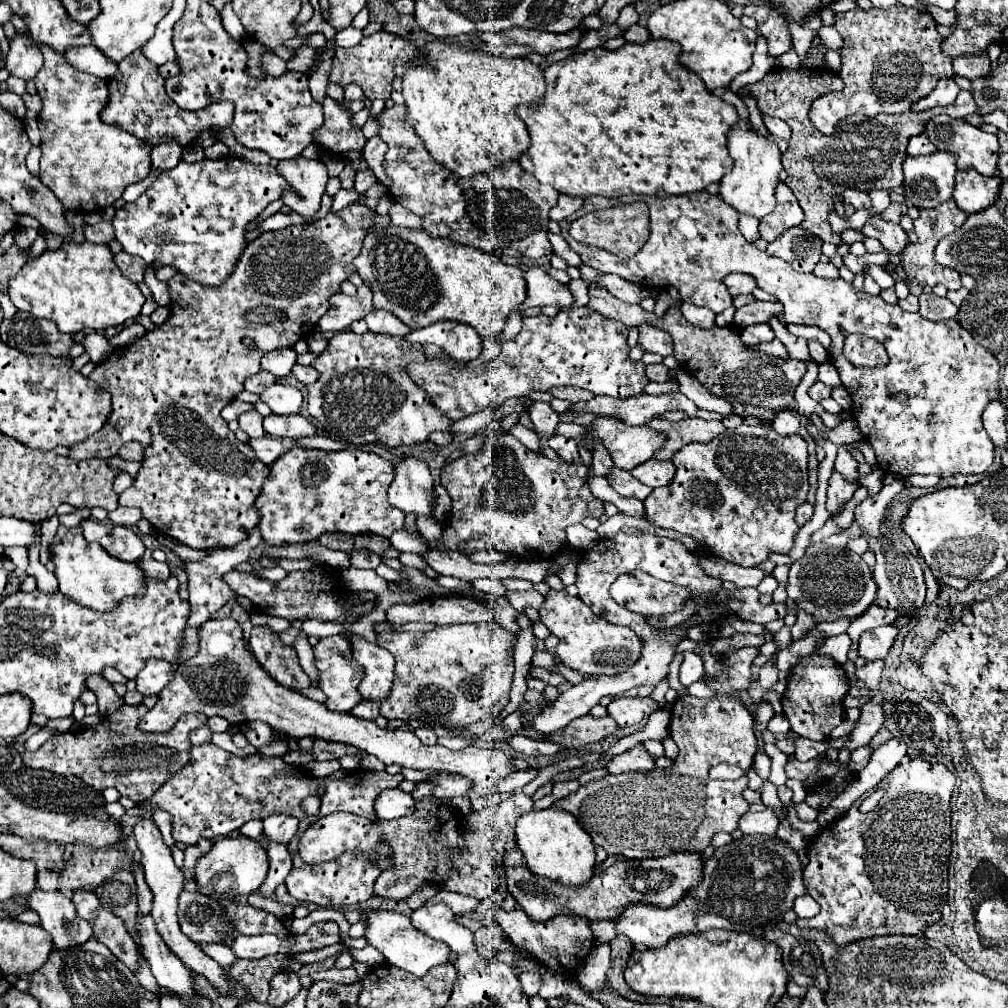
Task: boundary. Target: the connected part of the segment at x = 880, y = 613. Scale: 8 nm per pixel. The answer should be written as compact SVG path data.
M874 604L874 606L870 606L870 610L866 610L866 614L862 614L862 618L856 618L854 622L850 622L846 632L848 632L852 642L858 642L862 632L892 624L896 618L898 618L898 614L894 614L894 610L882 610L880 606Z

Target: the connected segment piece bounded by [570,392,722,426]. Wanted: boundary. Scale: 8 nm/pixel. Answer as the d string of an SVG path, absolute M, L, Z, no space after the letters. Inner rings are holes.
M670 392L670 394L638 394L638 396L632 396L632 398L620 398L620 400L614 400L614 398L606 398L606 396L594 396L590 402L582 402L582 404L574 404L570 408L570 412L592 412L596 416L610 416L610 418L618 418L622 424L626 426L640 426L652 418L656 418L658 414L662 412L668 412L668 410L680 410L688 416L694 416L694 418L702 418L702 420L722 420L720 414L716 412L708 412L708 410L700 410L692 400L688 400L682 392Z

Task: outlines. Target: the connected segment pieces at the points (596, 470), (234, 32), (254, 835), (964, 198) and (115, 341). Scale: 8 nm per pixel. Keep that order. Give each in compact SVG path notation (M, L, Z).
M596 446L592 452L592 464L590 464L592 474L604 476L604 474L608 474L610 468L614 468L614 464L610 462L610 454L606 454L606 450L602 450L602 446Z
M226 4L220 14L222 14L222 24L224 24L226 32L228 32L234 40L242 40L242 38L244 38L244 26L242 26L240 18L234 14L232 6Z
M262 820L246 822L246 824L240 828L240 834L246 836L246 838L252 838L252 840L258 840L258 836L262 834Z
M974 170L958 172L952 198L964 214L976 214L992 206L998 198L1000 178L986 178Z
M134 322L134 324L128 324L118 336L114 336L114 338L110 338L110 344L112 346L124 346L124 344L130 344L130 342L136 342L138 338L142 338L146 334L146 330L144 330L144 326L142 324L138 324L138 322Z

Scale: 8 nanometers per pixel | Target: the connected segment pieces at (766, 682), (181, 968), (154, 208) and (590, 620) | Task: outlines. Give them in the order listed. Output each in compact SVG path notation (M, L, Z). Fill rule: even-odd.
M777 649L770 660L760 668L759 684L764 692L773 692L773 685L779 680L778 670L775 668L775 660L780 651L780 649Z
M138 914L134 928L140 938L140 950L158 984L174 990L176 994L182 994L184 998L196 996L190 970L182 964L182 960L174 958L172 950L164 944L162 936L156 930L154 918L150 914Z
M236 156L180 164L160 172L146 192L116 210L112 226L124 252L140 256L146 264L176 266L188 278L212 286L226 280L238 254L246 248L246 224L274 200L280 200L288 184L276 168L252 164Z
M550 590L544 596L544 602L540 606L540 622L560 638L560 644L556 646L556 656L560 662L572 670L584 672L584 674L618 674L624 666L636 662L642 642L638 642L638 636L624 626L612 626L604 618L598 618L578 596L570 596L564 590ZM602 652L614 654L614 658L596 658Z

